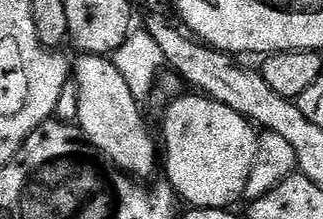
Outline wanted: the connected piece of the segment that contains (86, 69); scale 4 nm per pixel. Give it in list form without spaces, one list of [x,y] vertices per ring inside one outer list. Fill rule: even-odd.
[[[79,54],[72,63],[72,82],[79,95],[79,115],[77,126],[80,128],[85,140],[106,160],[107,163],[126,172],[127,175],[139,180],[146,178],[154,171],[154,166],[159,166],[160,159],[154,156],[154,139],[150,136],[150,127],[142,116],[140,101],[132,97],[132,89],[124,81],[120,69],[116,69],[113,58],[104,55]]]

